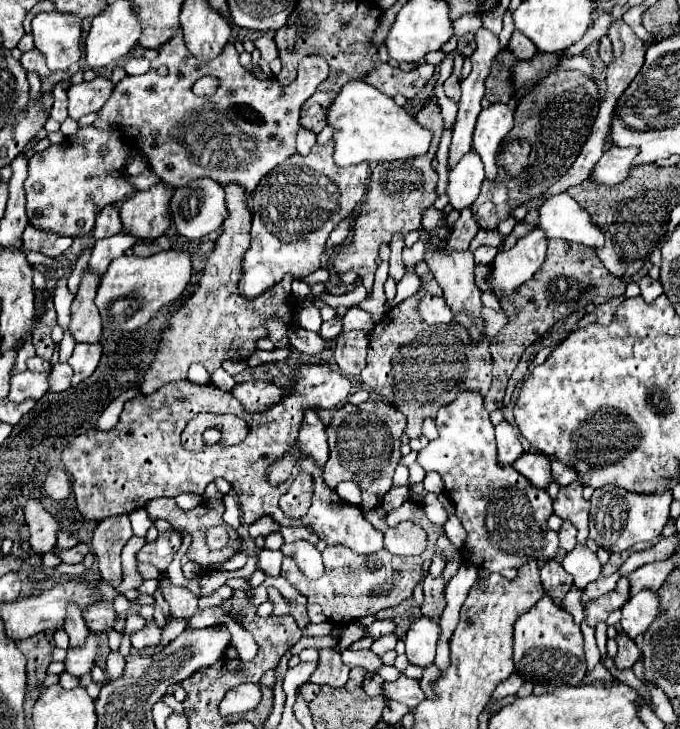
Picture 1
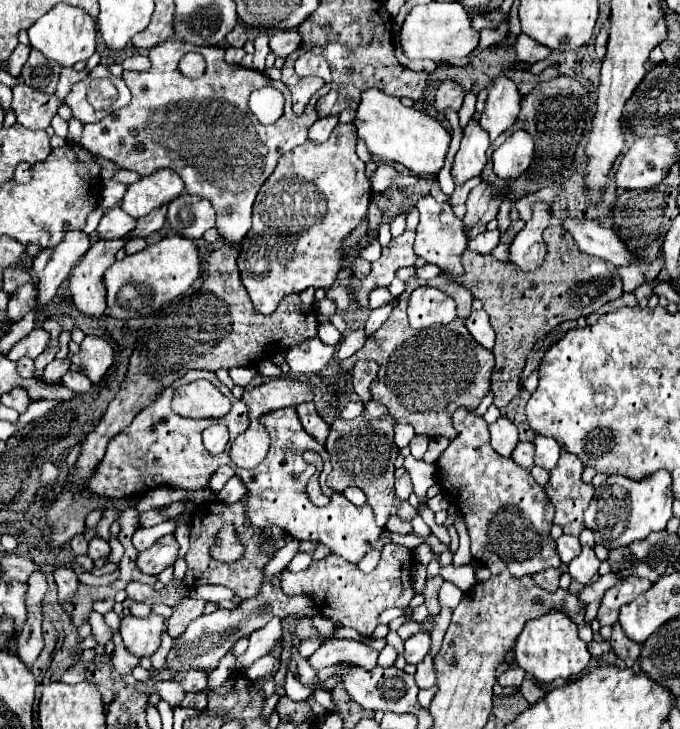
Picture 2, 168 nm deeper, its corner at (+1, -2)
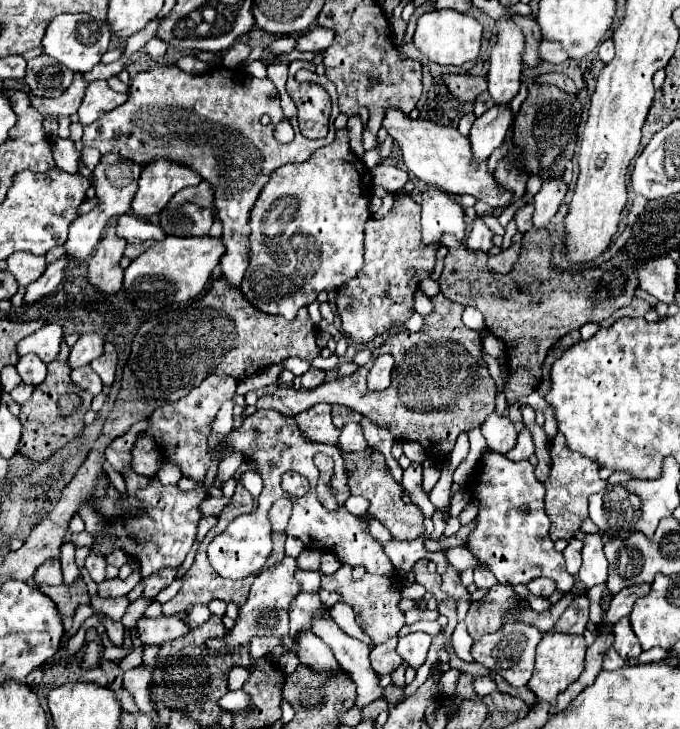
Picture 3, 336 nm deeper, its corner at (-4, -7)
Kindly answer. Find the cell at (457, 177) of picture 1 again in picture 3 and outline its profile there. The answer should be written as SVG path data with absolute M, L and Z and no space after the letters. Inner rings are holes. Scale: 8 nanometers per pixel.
M509 103L493 105L481 117L475 119L469 135L475 163L485 161L503 143L507 131L511 129L511 123L513 123L513 111Z

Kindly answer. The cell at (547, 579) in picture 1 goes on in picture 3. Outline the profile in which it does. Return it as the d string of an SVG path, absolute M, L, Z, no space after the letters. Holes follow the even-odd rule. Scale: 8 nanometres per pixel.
M533 579L533 581L527 583L527 589L529 589L533 595L549 597L549 595L555 591L555 585L551 583L551 579Z

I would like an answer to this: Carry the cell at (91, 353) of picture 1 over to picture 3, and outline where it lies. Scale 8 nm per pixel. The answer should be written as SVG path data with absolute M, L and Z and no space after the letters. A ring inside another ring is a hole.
M107 343L105 353L99 359L91 361L91 367L103 379L105 385L111 385L115 381L115 367L117 367L117 351L115 351L115 347L111 343Z

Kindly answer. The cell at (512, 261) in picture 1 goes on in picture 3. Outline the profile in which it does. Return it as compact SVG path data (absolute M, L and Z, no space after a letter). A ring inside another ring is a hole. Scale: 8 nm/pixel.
M557 177L557 179L545 179L541 191L533 197L533 223L537 229L543 229L549 225L549 219L557 213L563 197L567 193L567 183Z

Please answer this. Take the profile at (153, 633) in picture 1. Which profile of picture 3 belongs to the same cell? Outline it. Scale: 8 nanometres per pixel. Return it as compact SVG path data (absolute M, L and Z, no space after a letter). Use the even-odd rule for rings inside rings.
M165 615L159 619L141 617L137 623L137 635L147 645L163 645L167 641L187 635L189 631L191 631L189 623L181 617L165 617Z

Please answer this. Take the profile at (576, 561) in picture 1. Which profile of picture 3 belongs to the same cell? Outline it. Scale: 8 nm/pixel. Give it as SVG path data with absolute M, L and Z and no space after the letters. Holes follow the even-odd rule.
M589 533L583 541L583 565L579 571L579 581L589 589L593 585L601 585L607 581L607 559L603 553L603 541L599 533Z

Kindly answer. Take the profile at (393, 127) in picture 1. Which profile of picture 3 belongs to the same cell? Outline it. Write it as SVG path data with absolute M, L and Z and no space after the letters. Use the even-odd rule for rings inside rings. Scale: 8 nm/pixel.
M387 109L383 127L389 135L401 145L407 171L427 185L439 187L449 195L471 195L477 201L485 201L489 207L505 207L511 201L511 191L499 187L493 173L489 173L487 161L473 165L473 153L469 137L463 137L455 127L437 125L433 121L413 121L407 115L401 115L397 109Z

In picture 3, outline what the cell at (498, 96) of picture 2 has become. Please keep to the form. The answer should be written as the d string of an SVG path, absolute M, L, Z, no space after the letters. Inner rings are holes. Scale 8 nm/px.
M509 17L495 21L497 43L489 55L489 93L495 103L509 103L521 87L521 69L523 69L523 47L525 37L519 31L517 23Z

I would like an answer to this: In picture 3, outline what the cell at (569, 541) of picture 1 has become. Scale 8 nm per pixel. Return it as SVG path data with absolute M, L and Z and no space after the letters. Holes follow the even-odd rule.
M571 539L569 545L567 545L565 551L563 551L563 557L565 557L565 561L567 561L567 571L569 571L571 575L577 575L577 571L579 571L579 567L581 567L581 547L583 547L581 541Z

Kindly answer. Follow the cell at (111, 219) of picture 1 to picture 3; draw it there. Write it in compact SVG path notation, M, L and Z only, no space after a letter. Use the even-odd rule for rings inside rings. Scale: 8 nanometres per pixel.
M121 215L117 221L117 235L127 243L143 243L143 241L161 241L165 239L161 227L151 223L149 219L141 219L135 215Z

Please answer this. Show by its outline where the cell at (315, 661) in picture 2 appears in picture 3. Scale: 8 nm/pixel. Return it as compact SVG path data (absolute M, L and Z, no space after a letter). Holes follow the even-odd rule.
M397 637L389 639L383 645L377 645L371 651L371 667L379 673L379 675L387 675L393 673L395 669L399 669L403 665L403 659L399 657L399 653L395 651L397 647Z

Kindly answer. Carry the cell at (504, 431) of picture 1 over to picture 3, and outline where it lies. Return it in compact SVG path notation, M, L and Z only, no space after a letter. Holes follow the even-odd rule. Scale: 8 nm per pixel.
M491 413L481 425L481 433L487 439L487 447L495 453L505 455L507 451L511 451L511 447L515 447L515 439L517 439L515 425L503 415Z

